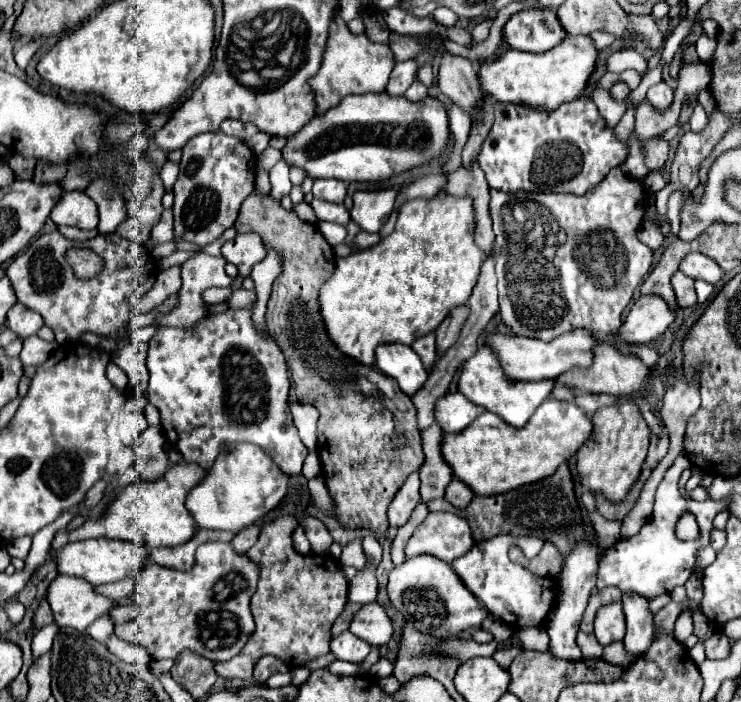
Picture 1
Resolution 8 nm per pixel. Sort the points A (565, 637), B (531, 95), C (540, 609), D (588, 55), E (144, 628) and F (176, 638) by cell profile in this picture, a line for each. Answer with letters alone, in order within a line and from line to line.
A
B D
C
E F

